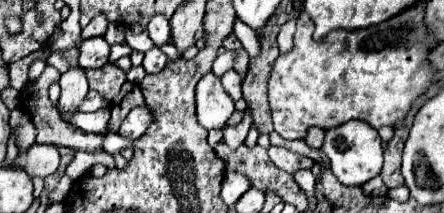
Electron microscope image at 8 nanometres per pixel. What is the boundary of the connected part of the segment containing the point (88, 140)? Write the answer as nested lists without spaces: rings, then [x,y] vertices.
[[[47,65],[43,70],[39,80],[35,80],[33,84],[27,84],[27,102],[23,102],[23,110],[31,116],[35,128],[37,128],[37,144],[53,144],[53,146],[67,146],[71,150],[81,150],[81,152],[101,152],[103,150],[103,140],[107,138],[107,134],[87,134],[81,128],[77,128],[75,124],[63,122],[61,114],[57,112],[57,108],[49,102],[47,96],[47,88],[58,81],[60,73],[52,66]]]

